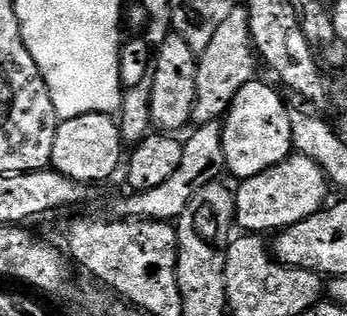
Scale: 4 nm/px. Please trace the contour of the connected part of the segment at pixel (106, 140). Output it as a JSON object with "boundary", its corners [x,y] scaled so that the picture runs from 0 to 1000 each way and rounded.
{"boundary":[[[268,354],[251,367],[190,373],[159,418],[159,459],[147,465],[147,525],[219,576],[303,576],[334,544],[346,513],[352,522],[349,472],[349,405],[329,364]]]}

